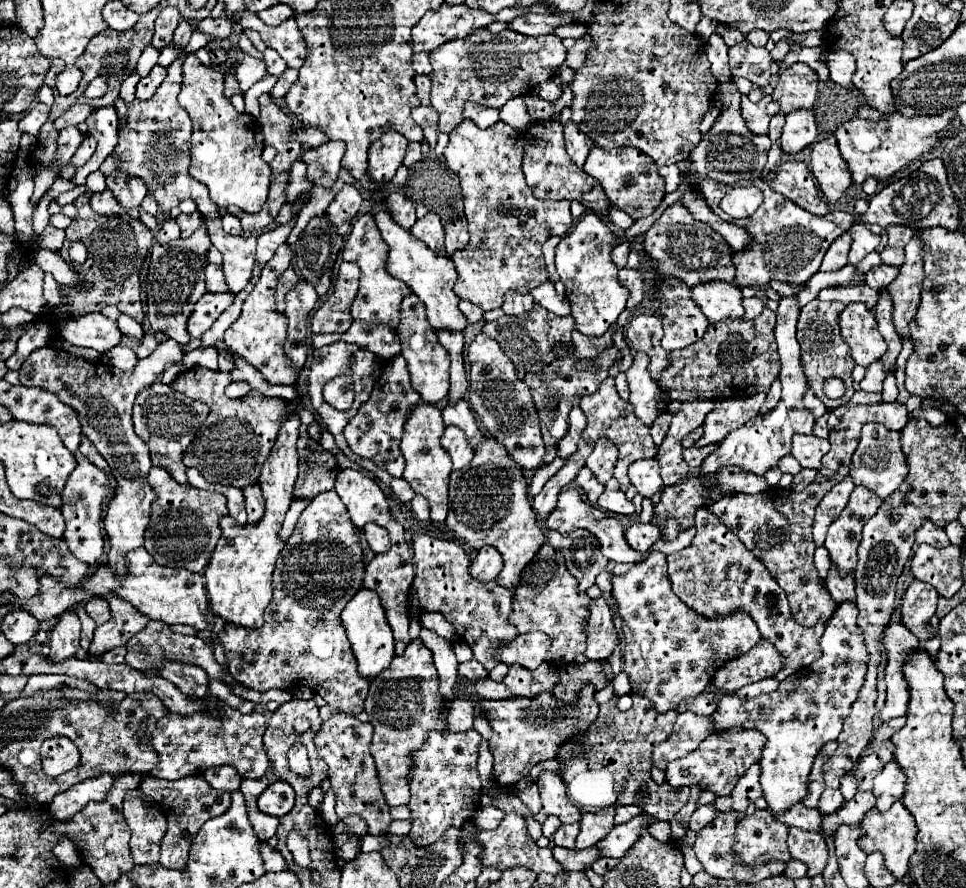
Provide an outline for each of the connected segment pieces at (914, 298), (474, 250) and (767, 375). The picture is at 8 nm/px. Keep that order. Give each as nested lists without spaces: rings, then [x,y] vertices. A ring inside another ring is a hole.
[[[914,235],[906,245],[906,261],[900,267],[900,273],[888,287],[884,287],[884,291],[892,299],[894,327],[902,339],[910,339],[908,323],[916,315],[916,309],[920,305],[920,291],[924,281],[922,253],[922,241]]]
[[[464,119],[452,133],[450,143],[444,151],[446,165],[460,177],[460,189],[464,199],[464,215],[470,229],[470,241],[462,251],[450,255],[456,265],[458,281],[454,293],[462,301],[470,301],[484,311],[498,309],[502,305],[506,291],[530,293],[534,287],[542,285],[548,279],[548,271],[542,257],[542,245],[548,237],[564,237],[572,229],[570,201],[540,201],[532,195],[532,189],[524,181],[522,173],[522,135],[510,125],[498,121],[488,129],[478,129],[472,121]]]
[[[764,307],[762,315],[750,321],[726,319],[726,321],[712,323],[708,331],[704,333],[702,341],[696,341],[694,345],[688,345],[684,349],[670,353],[670,367],[664,369],[660,387],[668,389],[668,395],[676,401],[690,401],[696,397],[726,399],[726,397],[736,397],[736,395],[754,395],[760,391],[768,393],[770,385],[780,373],[780,359],[778,359],[776,341],[774,341],[774,323],[776,323],[776,315],[768,307]]]

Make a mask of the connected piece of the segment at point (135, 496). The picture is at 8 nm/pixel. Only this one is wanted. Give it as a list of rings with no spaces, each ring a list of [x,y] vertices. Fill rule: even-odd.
[[[172,339],[162,341],[154,353],[146,359],[140,359],[132,371],[120,371],[104,363],[92,363],[80,357],[70,357],[70,353],[42,347],[32,351],[20,367],[20,385],[24,387],[42,387],[58,395],[58,399],[70,405],[82,425],[82,433],[94,443],[98,453],[114,467],[112,475],[116,479],[114,497],[108,503],[104,517],[104,531],[110,539],[108,563],[116,571],[118,579],[126,577],[126,553],[144,545],[144,531],[150,521],[150,505],[154,501],[154,491],[146,481],[150,471],[150,453],[146,443],[136,437],[132,429],[132,405],[136,395],[152,385],[164,371],[166,365],[182,361],[184,353],[180,345]]]

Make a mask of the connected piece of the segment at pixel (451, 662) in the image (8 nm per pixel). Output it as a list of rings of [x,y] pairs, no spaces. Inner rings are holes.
[[[420,627],[420,639],[434,653],[434,665],[438,669],[442,697],[446,699],[452,697],[456,693],[456,683],[458,683],[458,661],[452,651],[452,643],[424,627]]]

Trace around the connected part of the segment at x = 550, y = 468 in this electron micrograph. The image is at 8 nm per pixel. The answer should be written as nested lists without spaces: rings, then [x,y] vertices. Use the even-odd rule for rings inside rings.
[[[556,457],[554,461],[544,463],[542,467],[538,467],[538,469],[536,469],[536,473],[534,473],[534,477],[532,477],[532,497],[536,497],[536,495],[542,491],[544,483],[546,483],[554,473],[558,473],[558,469],[560,469],[564,463],[566,463],[564,459]]]

